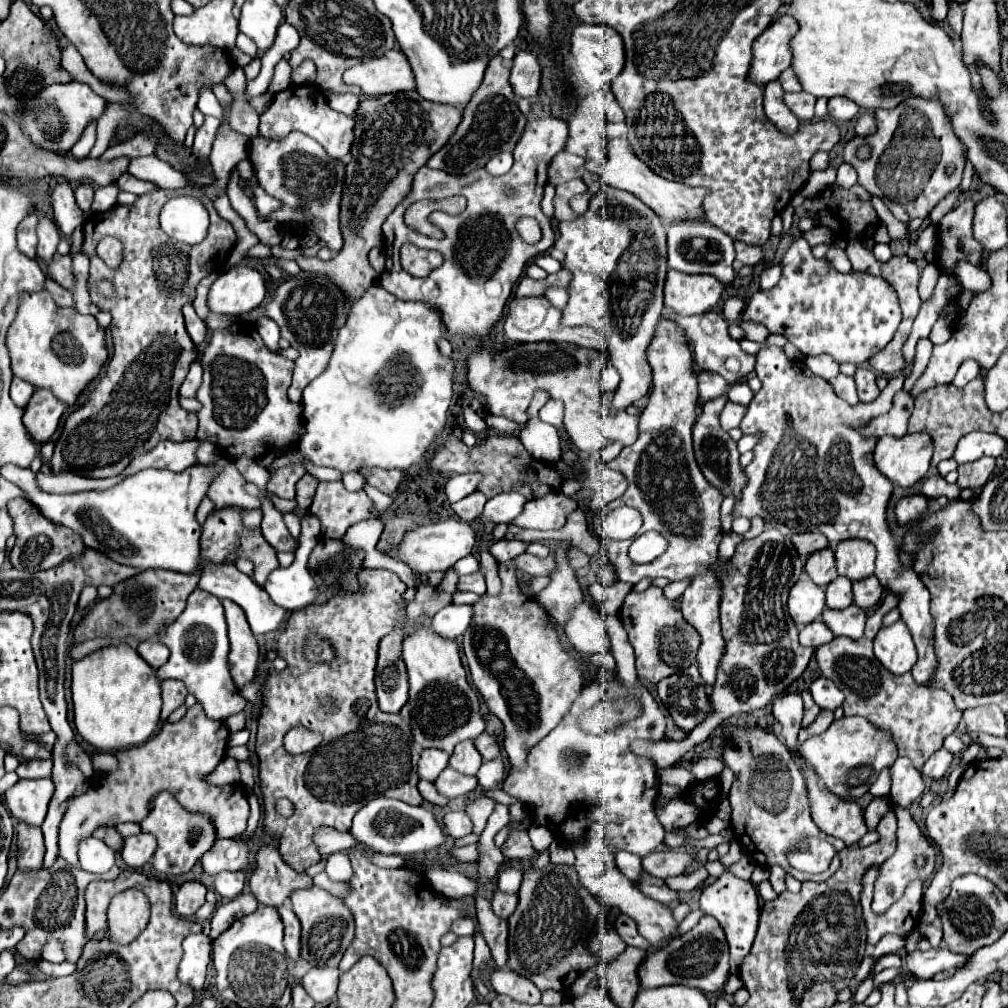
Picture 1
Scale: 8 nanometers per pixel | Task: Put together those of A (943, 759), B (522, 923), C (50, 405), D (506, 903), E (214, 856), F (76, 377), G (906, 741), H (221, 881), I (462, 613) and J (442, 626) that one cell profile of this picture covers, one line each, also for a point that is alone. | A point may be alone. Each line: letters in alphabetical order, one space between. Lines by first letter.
A
B
C
D
E
F
G
H
I J

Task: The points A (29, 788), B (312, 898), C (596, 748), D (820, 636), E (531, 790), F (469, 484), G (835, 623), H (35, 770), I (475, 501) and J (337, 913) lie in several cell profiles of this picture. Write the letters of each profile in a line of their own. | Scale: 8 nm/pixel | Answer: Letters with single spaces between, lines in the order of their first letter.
A
B J
C E
D
F
G
H
I

